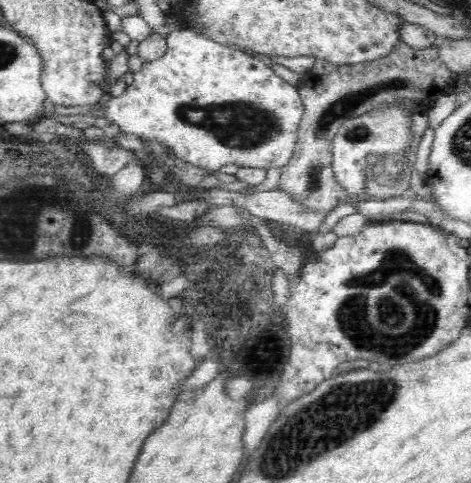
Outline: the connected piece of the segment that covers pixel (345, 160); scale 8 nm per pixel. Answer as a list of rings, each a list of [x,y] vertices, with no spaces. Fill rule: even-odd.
[[[385,107],[383,110],[374,110],[372,114],[356,116],[342,124],[333,140],[333,162],[335,180],[340,183],[343,192],[361,195],[365,193],[366,170],[372,160],[388,153],[402,153],[406,155],[412,146],[413,132],[407,116],[402,110],[395,107]]]

